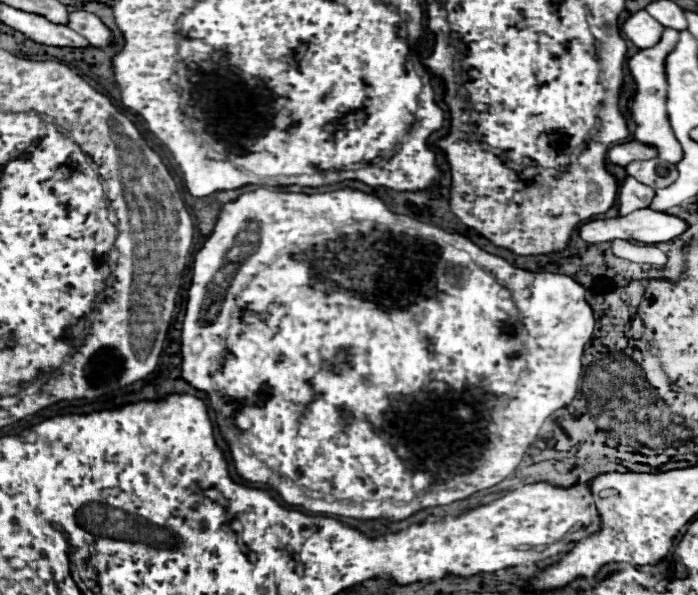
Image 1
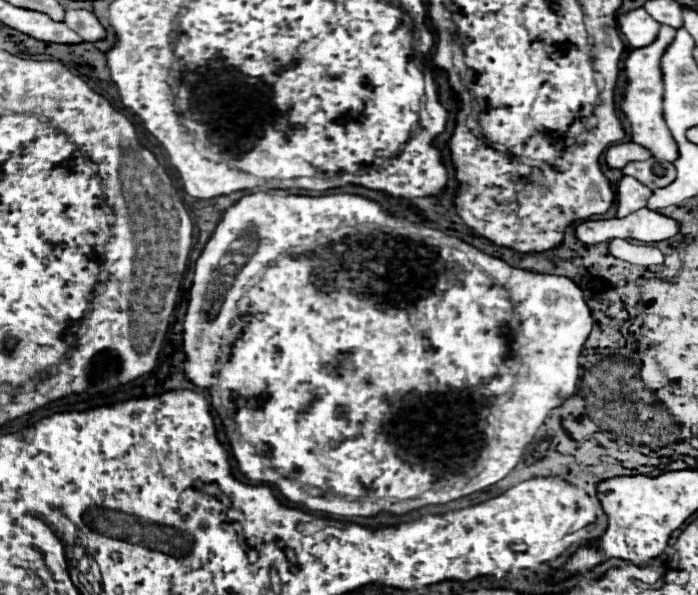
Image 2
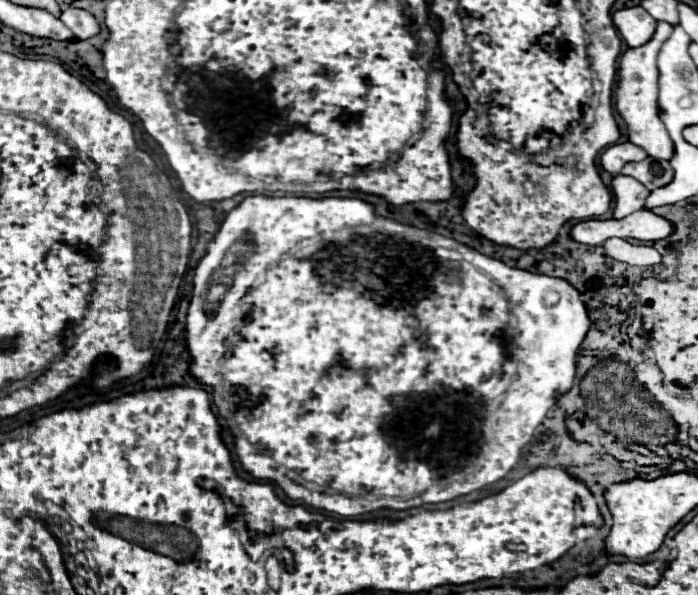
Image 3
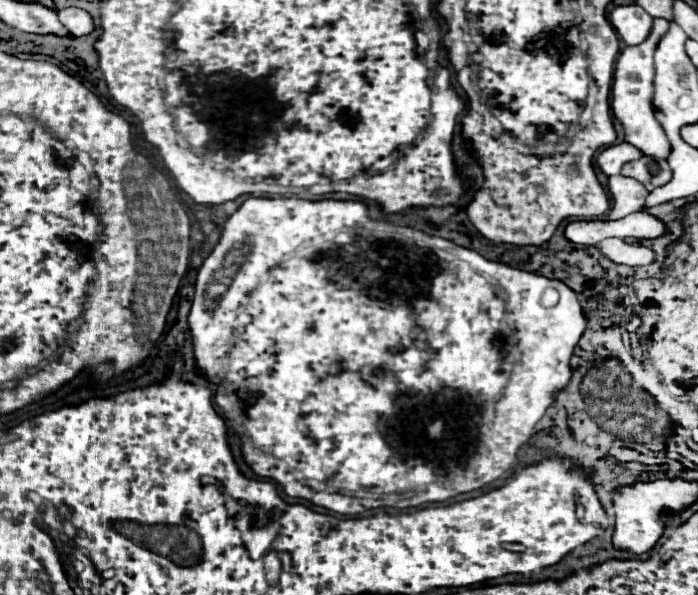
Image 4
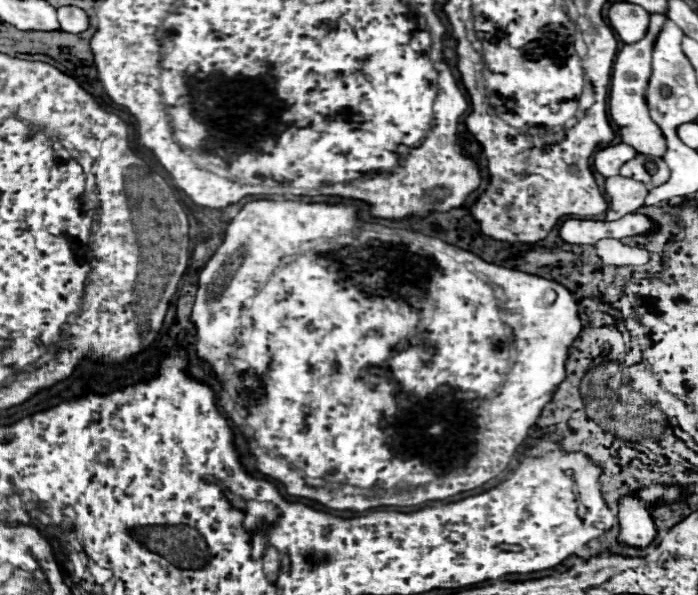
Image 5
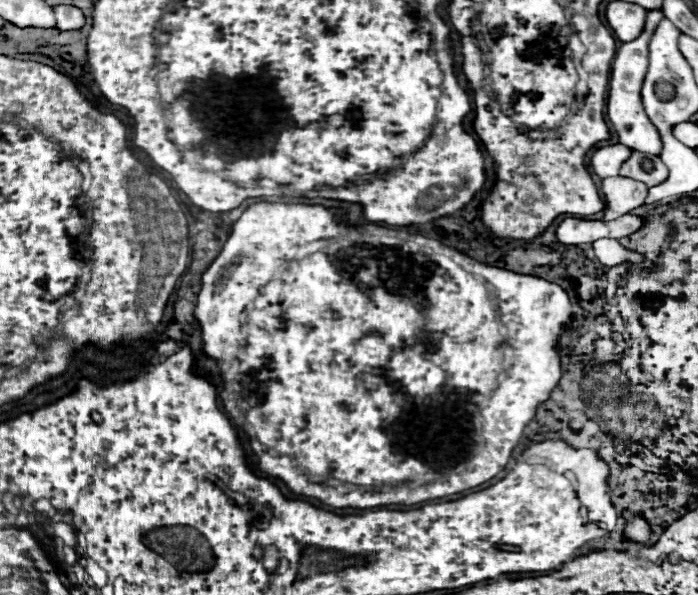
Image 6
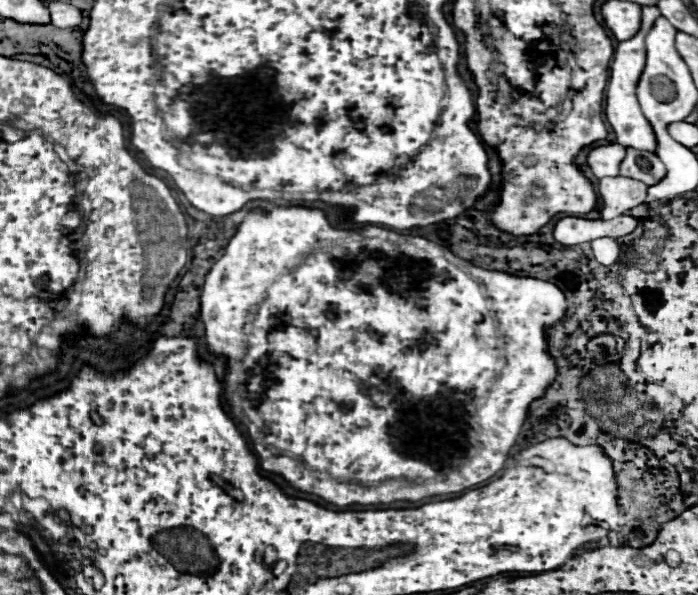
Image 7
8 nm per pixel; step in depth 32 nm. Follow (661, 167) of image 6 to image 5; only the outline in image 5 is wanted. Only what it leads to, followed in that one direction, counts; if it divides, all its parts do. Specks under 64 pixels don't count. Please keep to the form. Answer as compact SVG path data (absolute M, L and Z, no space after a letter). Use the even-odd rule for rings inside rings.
M636 156L636 160L630 160L620 168L620 176L634 178L638 182L644 182L648 190L664 184L670 178L670 168L664 160L656 160L654 156Z

